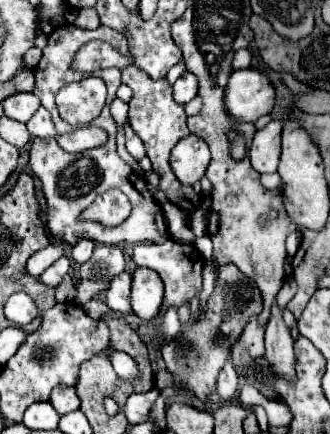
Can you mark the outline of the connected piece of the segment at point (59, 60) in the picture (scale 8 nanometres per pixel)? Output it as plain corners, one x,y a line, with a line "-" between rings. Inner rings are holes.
72,24
56,26
54,32
48,36
46,48
42,50
44,56
42,56
42,60
40,60
38,68
36,68
36,88
34,88
34,92
38,94
42,106
52,114
52,122
54,122
58,134
66,134
66,132
74,130
74,126
70,126
68,122
64,122
62,116
58,114
58,108
56,108
56,102
54,102
56,92
58,92
62,86
66,86
68,82
78,82
78,80
82,80
82,76
90,76
90,74
82,74
82,72
78,72
78,70
74,70
74,68
70,66
72,60
74,60
74,56
76,56
76,52
80,50
80,46
84,46
84,44
90,42
90,40
104,40
104,42
108,42
108,44
110,44
114,50
118,50
118,52
126,52
126,50
128,50
128,44
126,44
124,34
118,32
118,30
114,30
114,28
98,26
96,30
82,30
82,28
76,28
76,26
72,26

